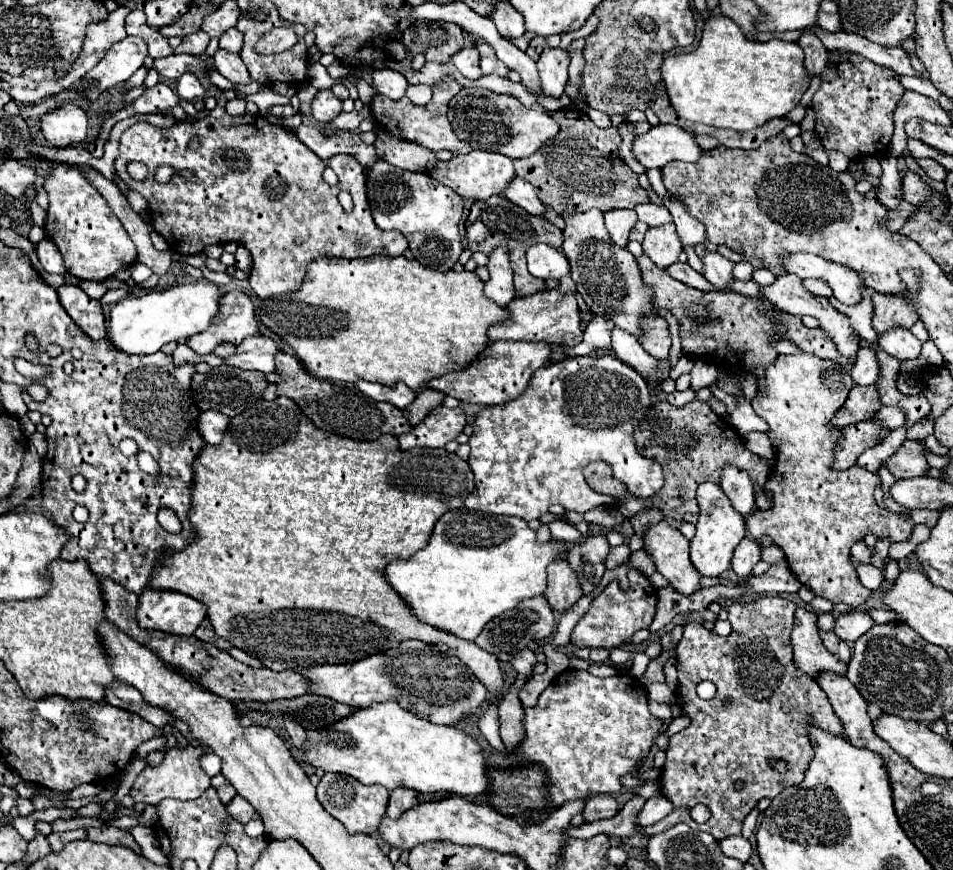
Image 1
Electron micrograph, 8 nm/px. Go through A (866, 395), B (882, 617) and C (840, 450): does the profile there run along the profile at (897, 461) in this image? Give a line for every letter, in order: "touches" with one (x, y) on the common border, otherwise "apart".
A: apart
B: apart
C: apart

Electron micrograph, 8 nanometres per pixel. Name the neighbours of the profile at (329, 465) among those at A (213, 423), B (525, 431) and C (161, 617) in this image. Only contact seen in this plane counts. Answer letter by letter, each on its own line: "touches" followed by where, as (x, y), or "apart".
A: touches (222, 435)
B: touches (473, 482)
C: touches (183, 594)

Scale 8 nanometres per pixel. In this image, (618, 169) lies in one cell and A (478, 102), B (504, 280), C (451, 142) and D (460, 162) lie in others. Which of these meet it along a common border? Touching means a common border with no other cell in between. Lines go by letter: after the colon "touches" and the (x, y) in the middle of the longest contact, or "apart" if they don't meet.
A: touches (545, 141)
B: apart
C: apart
D: touches (514, 167)

